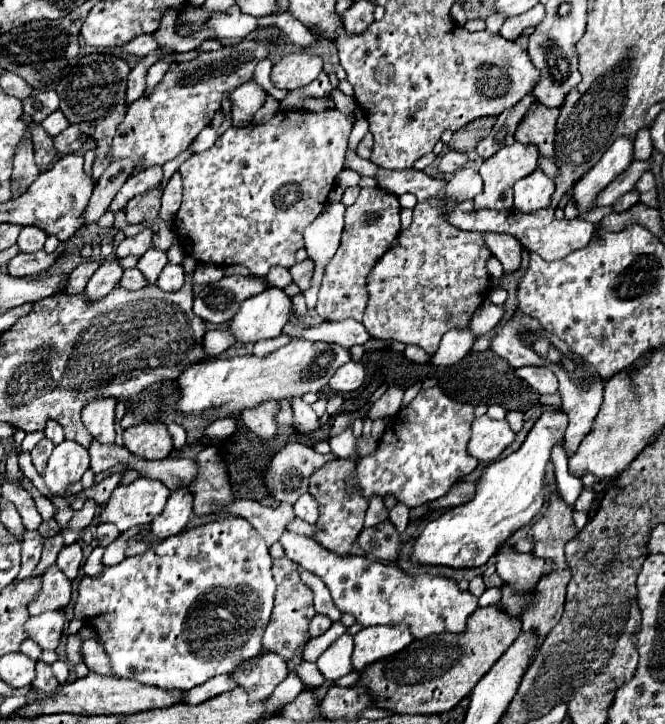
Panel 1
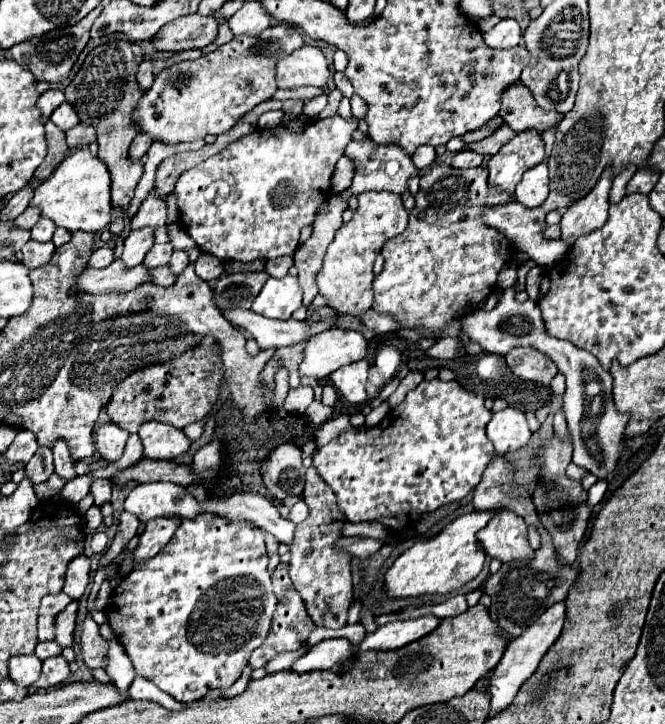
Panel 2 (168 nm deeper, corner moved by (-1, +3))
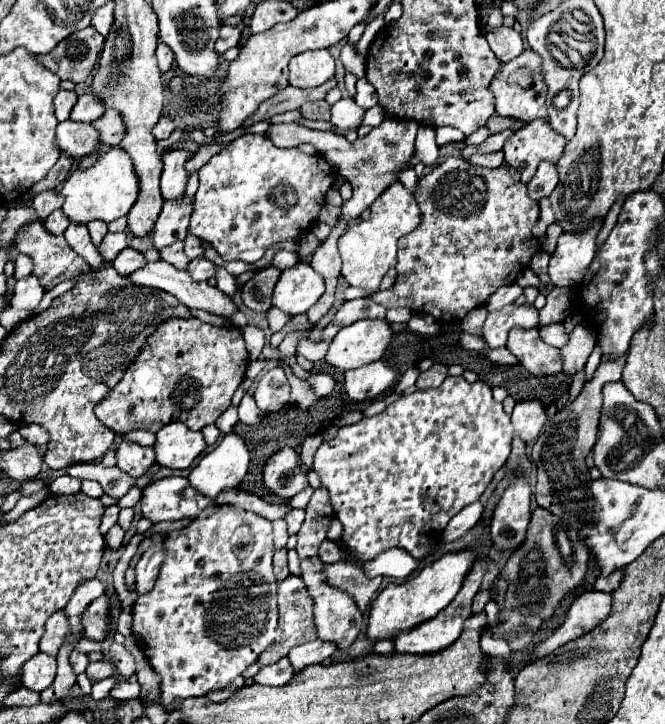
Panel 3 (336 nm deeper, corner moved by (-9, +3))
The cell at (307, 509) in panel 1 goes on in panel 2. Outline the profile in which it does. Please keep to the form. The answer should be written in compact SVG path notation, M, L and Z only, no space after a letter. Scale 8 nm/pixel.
M301 499L299 503L295 503L295 505L291 507L291 515L289 515L289 519L291 519L293 523L301 523L301 521L305 521L305 519L307 519L307 515L309 515L307 503Z

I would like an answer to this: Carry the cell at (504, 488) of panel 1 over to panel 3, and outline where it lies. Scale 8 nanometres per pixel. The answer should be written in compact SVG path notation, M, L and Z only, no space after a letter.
M463 551L463 553L447 553L433 565L425 567L413 581L407 579L399 585L391 583L385 587L379 597L373 601L371 611L369 611L369 621L365 635L377 643L381 639L395 639L401 631L415 629L423 621L435 617L439 611L443 611L451 599L457 595L457 591L463 585L463 577L469 573L471 565L475 561L473 551Z

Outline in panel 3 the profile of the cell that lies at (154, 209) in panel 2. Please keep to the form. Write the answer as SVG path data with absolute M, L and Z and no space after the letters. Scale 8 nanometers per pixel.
M173 149L161 155L163 175L161 175L161 193L163 199L181 199L189 181L189 173L185 171L185 163L193 157L191 151Z

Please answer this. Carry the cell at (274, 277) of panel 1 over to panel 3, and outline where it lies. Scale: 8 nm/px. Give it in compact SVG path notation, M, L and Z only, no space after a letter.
M279 251L275 257L273 257L273 261L271 261L271 265L273 267L277 267L277 269L287 269L287 267L291 267L291 265L295 265L299 259L297 259L297 253L291 253L291 251Z

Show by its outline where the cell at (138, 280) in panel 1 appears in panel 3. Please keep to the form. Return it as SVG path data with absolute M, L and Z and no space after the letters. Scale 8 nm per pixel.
M199 257L199 259L193 259L193 261L189 263L187 271L189 271L191 277L195 277L197 281L201 281L201 279L207 281L207 279L215 277L215 273L217 273L217 265L215 265L213 261L205 259L205 257Z

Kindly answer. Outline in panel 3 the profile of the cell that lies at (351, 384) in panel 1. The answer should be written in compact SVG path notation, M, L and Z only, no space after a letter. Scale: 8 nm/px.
M375 361L365 367L345 371L345 391L353 401L371 401L391 389L397 373L385 361Z

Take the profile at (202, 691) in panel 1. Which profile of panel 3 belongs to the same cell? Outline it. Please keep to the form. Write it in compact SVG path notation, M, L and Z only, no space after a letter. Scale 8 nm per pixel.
M121 681L121 683L113 685L113 689L109 691L109 697L117 699L117 701L125 701L129 697L141 697L141 687L139 687L139 683Z

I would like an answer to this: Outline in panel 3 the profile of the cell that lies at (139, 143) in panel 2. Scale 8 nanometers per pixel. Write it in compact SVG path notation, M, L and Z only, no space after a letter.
M161 115L159 123L153 127L153 135L157 141L165 141L173 131L175 131L175 119L169 117L169 115Z

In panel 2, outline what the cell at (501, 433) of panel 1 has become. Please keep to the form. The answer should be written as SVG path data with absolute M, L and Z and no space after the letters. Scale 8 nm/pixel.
M507 407L499 413L493 413L491 421L487 423L487 437L493 441L495 453L505 455L527 445L531 431L527 427L525 415L519 409Z

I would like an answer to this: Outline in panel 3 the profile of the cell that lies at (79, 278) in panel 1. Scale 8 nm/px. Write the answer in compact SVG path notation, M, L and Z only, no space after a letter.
M127 247L125 251L121 251L121 253L117 255L117 259L113 261L113 267L117 269L119 275L131 275L131 273L143 269L145 265L147 265L145 255L143 255L141 251L131 249L131 247Z

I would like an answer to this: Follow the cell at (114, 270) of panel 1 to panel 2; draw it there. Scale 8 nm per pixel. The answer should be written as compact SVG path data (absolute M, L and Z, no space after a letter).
M141 229L141 231L133 231L125 241L123 241L123 253L121 253L121 261L127 269L137 267L145 253L151 249L153 245L153 231L151 229Z

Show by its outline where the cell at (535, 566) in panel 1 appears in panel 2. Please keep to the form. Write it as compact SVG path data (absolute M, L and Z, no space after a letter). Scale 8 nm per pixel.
M505 509L505 513L495 515L481 531L479 531L479 541L485 549L487 555L493 559L499 559L501 563L511 563L511 561L529 561L535 551L531 549L527 537L527 523Z

